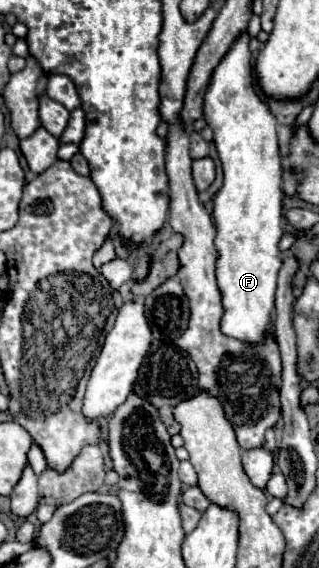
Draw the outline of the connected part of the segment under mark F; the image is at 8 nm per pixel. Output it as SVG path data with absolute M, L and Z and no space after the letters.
M244 33L214 69L204 97L204 119L214 131L224 169L224 185L214 197L212 213L218 251L216 281L224 307L220 331L244 343L262 343L272 323L276 277L282 267L278 243L284 235L284 191L276 119L254 91L248 41Z

